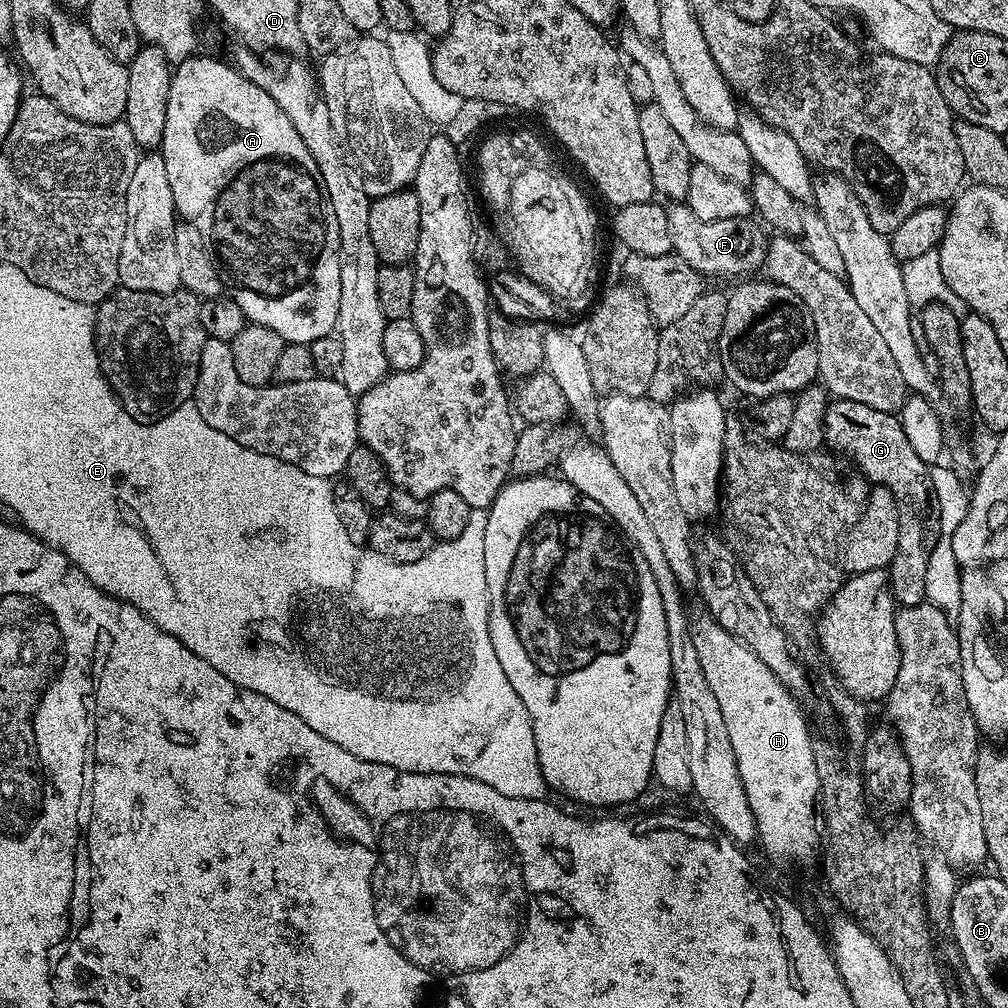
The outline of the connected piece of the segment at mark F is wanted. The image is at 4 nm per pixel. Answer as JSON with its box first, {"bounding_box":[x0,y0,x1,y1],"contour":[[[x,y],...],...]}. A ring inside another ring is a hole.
{"bounding_box":[666,202,769,276],"contour":[[[686,202],[669,203],[666,209],[672,252],[690,262],[690,266],[694,266],[694,270],[701,276],[736,276],[740,272],[759,269],[763,265],[764,255],[768,253],[769,237],[764,236],[765,229],[755,219],[743,216],[718,218],[718,222],[702,222],[702,218],[698,218],[698,214],[694,214],[694,210],[690,210]]]}

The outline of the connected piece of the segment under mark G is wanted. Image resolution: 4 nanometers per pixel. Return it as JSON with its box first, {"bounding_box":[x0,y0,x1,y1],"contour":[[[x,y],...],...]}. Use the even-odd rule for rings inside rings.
{"bounding_box":[824,399,940,608],"contour":[[[833,399],[825,410],[824,439],[827,447],[833,453],[843,454],[847,457],[867,481],[873,485],[884,485],[893,492],[897,504],[898,544],[897,552],[894,554],[891,564],[886,568],[892,585],[892,595],[896,597],[897,605],[907,608],[915,604],[925,603],[926,562],[930,558],[930,550],[936,541],[936,536],[932,534],[940,531],[940,507],[938,507],[938,498],[934,494],[929,461],[918,458],[918,450],[913,450],[910,447],[910,438],[906,434],[906,430],[902,430],[899,415],[874,410],[874,406],[862,406],[862,402]]]}

